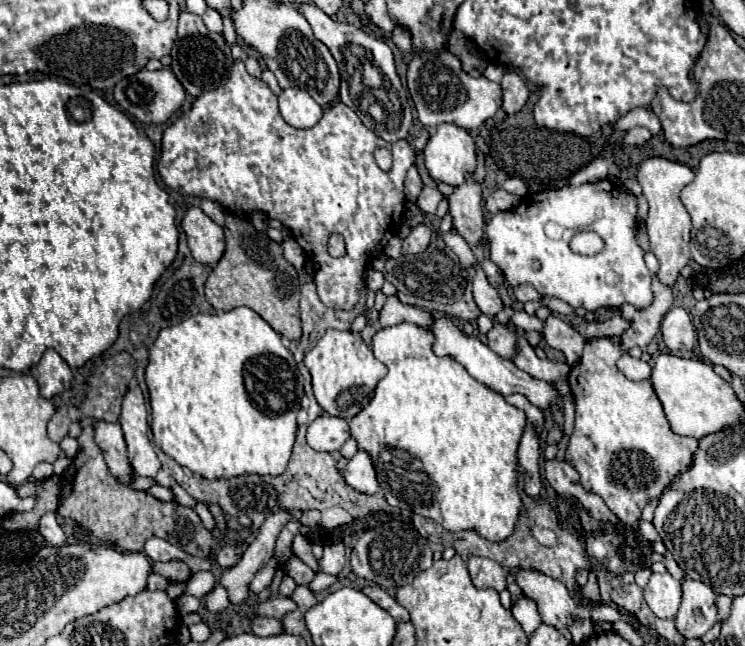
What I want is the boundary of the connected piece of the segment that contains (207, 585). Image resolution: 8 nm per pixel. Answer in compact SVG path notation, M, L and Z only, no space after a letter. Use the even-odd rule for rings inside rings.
M212 572L194 574L194 576L188 580L186 592L192 594L192 596L196 596L196 598L202 598L202 596L206 596L206 594L214 588L214 582L216 582L216 578L214 578Z

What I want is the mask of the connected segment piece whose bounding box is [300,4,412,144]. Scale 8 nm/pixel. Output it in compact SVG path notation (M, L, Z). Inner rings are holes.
M300 4L300 12L304 14L304 18L310 22L314 36L324 42L328 46L328 50L332 52L334 60L338 62L340 68L340 76L342 76L342 84L340 84L340 100L350 106L358 118L364 122L366 128L370 128L372 132L376 132L382 140L386 142L396 142L396 140L404 140L408 138L408 130L412 126L412 110L408 104L408 92L404 90L398 74L396 74L396 66L394 66L394 56L390 46L384 40L378 40L370 34L366 34L364 30L352 26L352 24L344 24L344 22L334 22L328 14L324 14L318 6L314 4ZM362 50L370 56L372 66L376 66L378 74L382 76L380 86L378 88L368 88L364 86L364 78L362 78L362 64L360 64L360 54Z

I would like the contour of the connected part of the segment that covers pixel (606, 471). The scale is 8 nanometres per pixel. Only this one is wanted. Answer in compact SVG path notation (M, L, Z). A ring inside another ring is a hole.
M648 252L644 258L646 266L654 274L652 284L656 286L656 298L652 306L644 310L632 308L628 304L622 306L620 312L632 322L630 328L620 336L622 346L614 346L608 338L586 342L580 362L570 370L568 376L576 404L576 420L566 458L580 474L580 484L588 492L598 494L624 524L634 524L636 508L642 510L652 498L660 498L670 482L692 464L694 452L698 450L696 438L680 436L670 430L662 404L654 394L652 382L632 382L616 368L616 360L624 350L652 342L652 338L658 334L664 314L672 306L672 290L656 278L656 256Z

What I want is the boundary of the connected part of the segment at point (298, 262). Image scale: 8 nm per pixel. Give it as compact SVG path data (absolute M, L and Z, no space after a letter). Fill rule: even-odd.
M287 238L283 243L283 255L289 260L297 272L305 273L304 264L305 264L305 253L304 250L299 246L299 244L295 241L294 238Z

